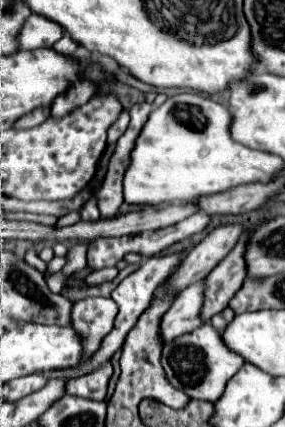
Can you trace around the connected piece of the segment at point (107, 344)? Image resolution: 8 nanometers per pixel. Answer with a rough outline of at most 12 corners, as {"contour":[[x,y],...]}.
{"contour":[[185,250],[145,258],[113,290],[113,330],[85,366],[37,372],[47,380],[77,378],[101,368],[123,346],[155,288],[171,276]]}

